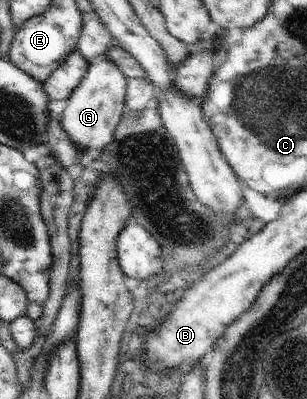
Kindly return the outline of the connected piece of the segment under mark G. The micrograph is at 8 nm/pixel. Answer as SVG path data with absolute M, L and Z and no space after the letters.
M109 58L97 64L89 64L81 83L73 90L67 102L60 121L63 131L83 152L89 148L105 150L113 141L113 134L125 112L124 99L126 96L127 78Z

